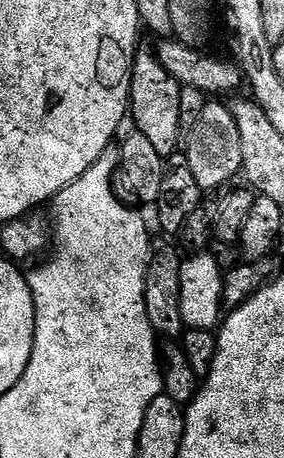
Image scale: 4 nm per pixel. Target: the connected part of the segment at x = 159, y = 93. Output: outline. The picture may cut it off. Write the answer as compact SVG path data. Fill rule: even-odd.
M142 49L135 51L130 70L128 108L131 119L134 118L133 127L148 137L156 152L167 158L177 153L182 140L182 127L179 124L181 86L164 70L164 66L160 64L153 51Z

